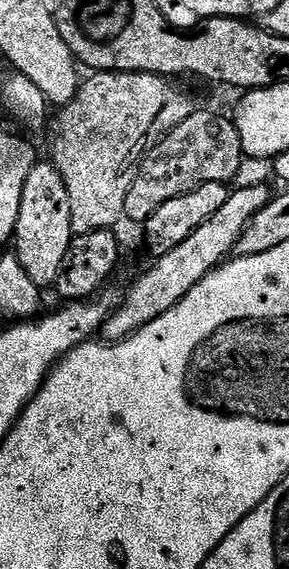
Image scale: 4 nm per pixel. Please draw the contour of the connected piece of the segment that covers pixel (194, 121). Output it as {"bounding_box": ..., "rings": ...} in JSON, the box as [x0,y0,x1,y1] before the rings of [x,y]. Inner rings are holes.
{"bounding_box":[124,108,246,224],"rings":[[[204,108],[197,109],[196,113],[191,114],[178,128],[165,134],[147,154],[144,155],[144,161],[140,163],[139,170],[136,171],[134,184],[130,184],[130,192],[126,196],[126,208],[124,209],[124,218],[127,221],[143,224],[147,222],[166,200],[174,200],[186,192],[194,192],[202,184],[211,182],[231,183],[231,178],[236,178],[240,174],[240,165],[246,162],[246,155],[242,148],[242,140],[238,136],[238,128],[231,117],[223,118],[220,114],[211,114]]]}

